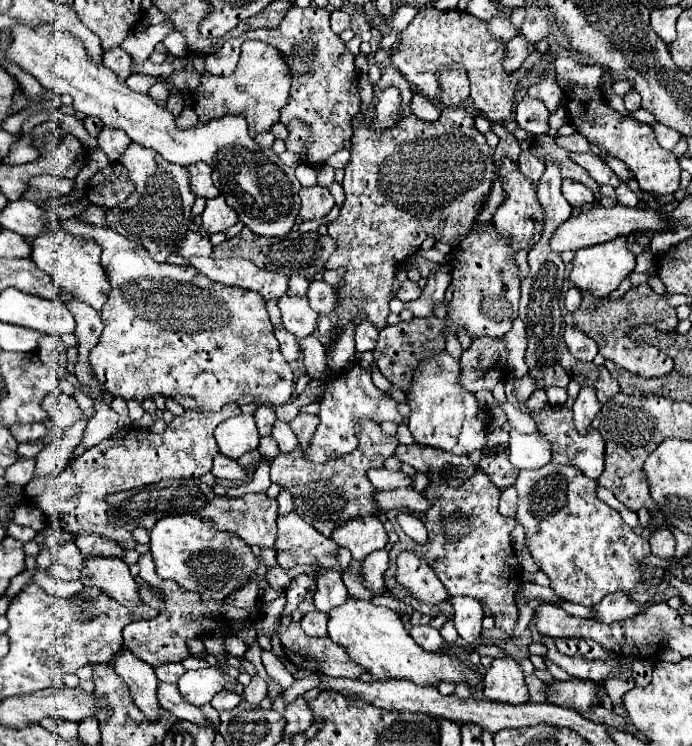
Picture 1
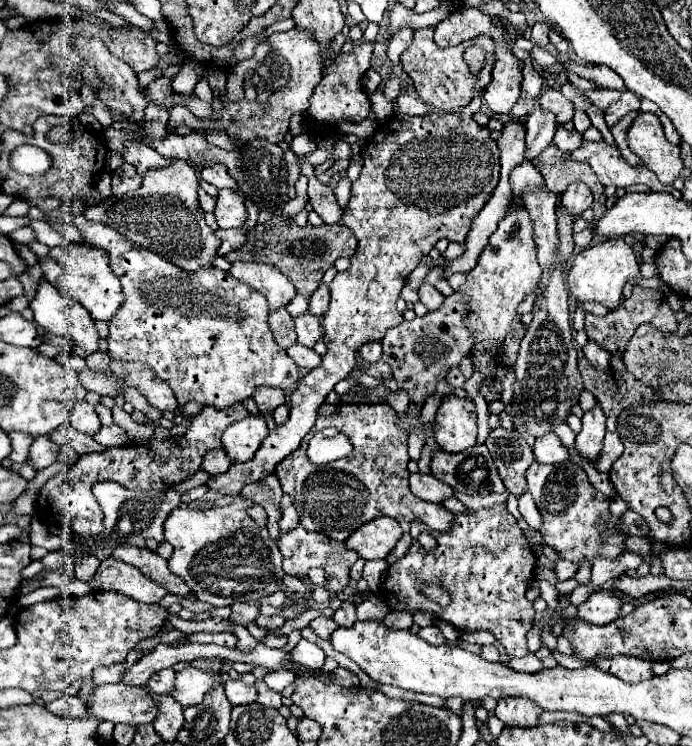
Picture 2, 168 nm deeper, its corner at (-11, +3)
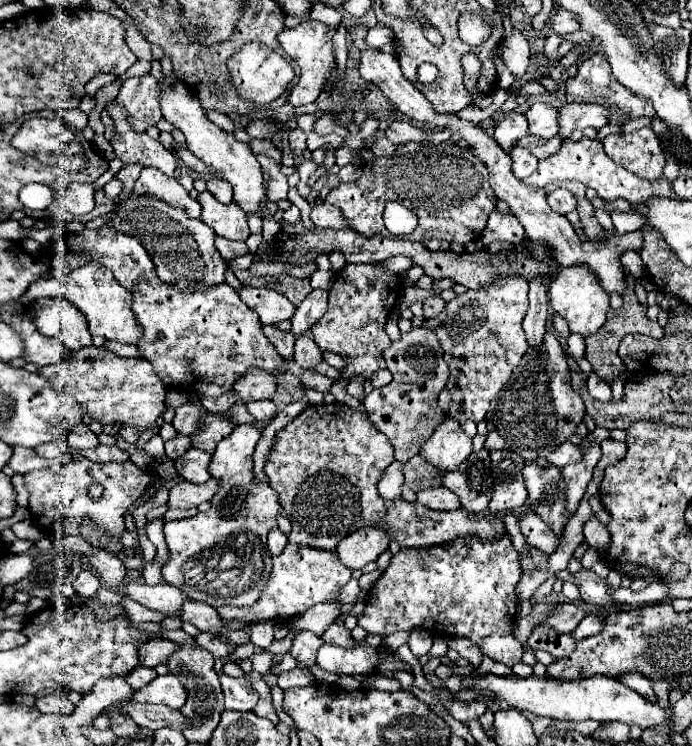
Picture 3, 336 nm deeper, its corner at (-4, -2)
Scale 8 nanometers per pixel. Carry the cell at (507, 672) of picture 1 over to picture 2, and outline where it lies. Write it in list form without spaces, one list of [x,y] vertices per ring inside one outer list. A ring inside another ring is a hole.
[[[504,698],[504,700],[498,700],[494,714],[496,714],[496,718],[500,718],[504,722],[504,726],[532,728],[538,724],[542,708],[538,708],[538,704],[534,704],[526,698]]]

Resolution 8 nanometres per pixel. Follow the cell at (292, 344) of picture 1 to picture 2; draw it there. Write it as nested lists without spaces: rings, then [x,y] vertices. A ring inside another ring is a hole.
[[[294,344],[294,346],[288,348],[286,352],[288,352],[288,356],[290,356],[300,368],[306,368],[306,370],[316,368],[316,366],[320,366],[320,362],[322,362],[322,356],[320,356],[320,354],[316,354],[312,348],[304,348],[304,346],[300,346],[300,344]]]

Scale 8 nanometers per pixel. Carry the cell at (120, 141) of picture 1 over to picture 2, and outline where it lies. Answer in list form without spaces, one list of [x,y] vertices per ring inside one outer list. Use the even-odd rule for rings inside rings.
[[[130,140],[126,142],[126,152],[124,152],[124,160],[130,162],[140,176],[144,176],[144,172],[148,168],[166,168],[166,164],[172,164],[170,158],[160,156],[154,148],[150,148],[148,144],[140,142],[140,140]]]

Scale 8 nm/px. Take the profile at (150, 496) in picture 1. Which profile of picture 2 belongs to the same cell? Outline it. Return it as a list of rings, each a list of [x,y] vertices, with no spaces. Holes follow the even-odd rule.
[[[96,482],[92,486],[92,492],[104,512],[104,530],[100,536],[76,536],[74,546],[82,548],[82,554],[94,554],[100,560],[106,560],[116,544],[132,544],[138,548],[148,548],[146,542],[154,540],[156,544],[164,542],[164,520],[166,516],[178,508],[180,502],[180,492],[174,488],[166,492],[140,492],[140,490],[128,490],[116,482]]]

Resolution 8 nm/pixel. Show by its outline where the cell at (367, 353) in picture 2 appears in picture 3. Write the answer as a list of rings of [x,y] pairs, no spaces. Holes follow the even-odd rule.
[[[351,377],[349,379],[349,383],[347,383],[347,387],[345,387],[345,391],[349,393],[349,395],[353,395],[355,399],[363,399],[365,397],[365,393],[363,393],[363,383],[365,383],[365,377]]]

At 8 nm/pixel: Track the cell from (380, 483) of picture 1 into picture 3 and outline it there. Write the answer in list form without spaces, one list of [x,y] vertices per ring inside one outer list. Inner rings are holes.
[[[433,487],[433,489],[423,489],[417,493],[417,503],[437,509],[437,511],[455,511],[461,509],[459,499],[453,495],[453,491],[445,487]]]

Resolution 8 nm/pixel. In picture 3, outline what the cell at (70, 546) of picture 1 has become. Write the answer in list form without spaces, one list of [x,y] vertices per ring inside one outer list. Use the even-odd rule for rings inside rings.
[[[81,571],[77,575],[77,579],[73,581],[73,589],[81,597],[95,597],[95,593],[97,593],[99,587],[101,587],[101,581],[91,571]]]

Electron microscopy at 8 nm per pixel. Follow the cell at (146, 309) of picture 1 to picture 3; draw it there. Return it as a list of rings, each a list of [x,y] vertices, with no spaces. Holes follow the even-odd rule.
[[[147,273],[137,279],[131,295],[133,295],[133,315],[137,319],[137,325],[141,327],[141,337],[135,341],[135,347],[139,349],[139,357],[143,357],[145,361],[149,361],[153,365],[155,373],[161,377],[161,381],[167,387],[181,389],[189,395],[195,393],[201,399],[203,397],[221,397],[221,395],[229,393],[233,389],[235,381],[239,377],[243,377],[247,373],[247,369],[251,369],[251,367],[263,369],[271,375],[275,375],[279,371],[289,371],[289,373],[297,375],[299,379],[303,379],[307,389],[317,389],[323,393],[327,393],[327,389],[333,383],[325,375],[319,375],[311,369],[303,369],[295,361],[283,359],[273,349],[273,345],[267,341],[267,337],[263,335],[261,321],[259,321],[257,313],[253,313],[253,309],[249,309],[239,299],[237,291],[233,287],[229,287],[227,283],[211,285],[211,287],[205,287],[203,291],[181,291],[175,285],[163,283],[155,273]]]

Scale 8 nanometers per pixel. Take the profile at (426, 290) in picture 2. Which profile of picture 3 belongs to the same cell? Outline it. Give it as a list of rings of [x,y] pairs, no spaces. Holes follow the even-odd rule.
[[[431,295],[423,301],[423,317],[431,319],[437,317],[437,313],[441,313],[441,309],[445,307],[445,301],[439,295]]]

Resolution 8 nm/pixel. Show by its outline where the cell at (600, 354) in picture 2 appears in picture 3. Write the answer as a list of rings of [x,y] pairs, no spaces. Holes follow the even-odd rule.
[[[591,371],[587,375],[587,389],[589,389],[591,397],[599,399],[599,401],[611,401],[611,397],[613,397],[609,383],[605,379],[601,379],[595,371]]]

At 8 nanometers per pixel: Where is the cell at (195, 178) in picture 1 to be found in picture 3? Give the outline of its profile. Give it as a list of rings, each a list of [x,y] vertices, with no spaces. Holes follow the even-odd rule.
[[[217,177],[207,179],[207,191],[211,191],[221,203],[231,203],[233,201],[233,189],[223,179],[217,179]]]

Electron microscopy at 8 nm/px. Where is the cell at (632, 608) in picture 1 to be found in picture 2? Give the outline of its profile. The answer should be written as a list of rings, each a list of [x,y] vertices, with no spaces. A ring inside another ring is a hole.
[[[598,590],[598,592],[592,592],[588,600],[578,606],[578,618],[588,624],[604,626],[618,618],[620,606],[622,606],[622,598],[614,596],[612,592]]]

